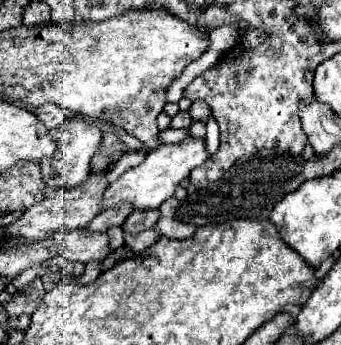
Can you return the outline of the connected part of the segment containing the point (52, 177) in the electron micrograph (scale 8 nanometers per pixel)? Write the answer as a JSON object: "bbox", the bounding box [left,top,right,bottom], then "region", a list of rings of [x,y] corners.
{"bbox":[41,117,103,191],"region":[[[69,117],[61,127],[51,129],[51,137],[57,141],[59,149],[55,157],[41,167],[43,181],[47,183],[47,187],[61,187],[65,191],[77,187],[89,177],[89,157],[93,157],[93,153],[97,151],[97,145],[103,135],[99,123],[101,123],[99,119],[91,117]]]}

